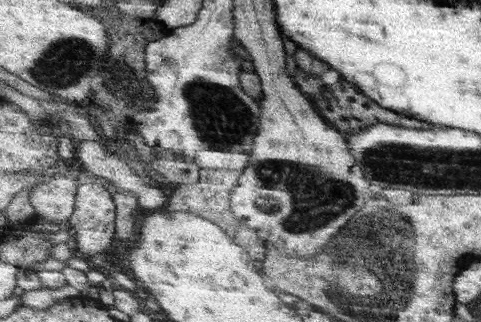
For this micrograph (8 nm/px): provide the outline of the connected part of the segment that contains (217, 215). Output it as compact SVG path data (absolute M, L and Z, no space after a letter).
M204 169L201 178L195 184L180 184L170 187L169 200L166 202L167 211L182 211L202 216L216 225L221 226L238 245L241 245L255 260L264 262L268 249L265 241L252 229L244 225L232 212L231 196L238 187L241 170Z

